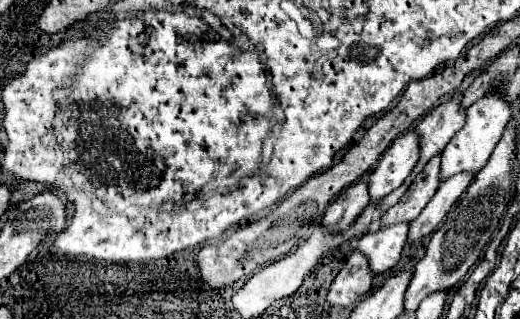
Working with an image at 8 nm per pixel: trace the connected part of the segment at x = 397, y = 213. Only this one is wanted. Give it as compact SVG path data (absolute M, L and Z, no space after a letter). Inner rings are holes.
M442 153L434 155L434 159L430 159L430 163L426 163L426 167L416 175L416 179L412 181L408 191L402 195L402 199L382 215L382 225L412 221L422 213L422 209L430 203L430 199L434 197L434 193L438 191L438 187L442 183L440 155Z

